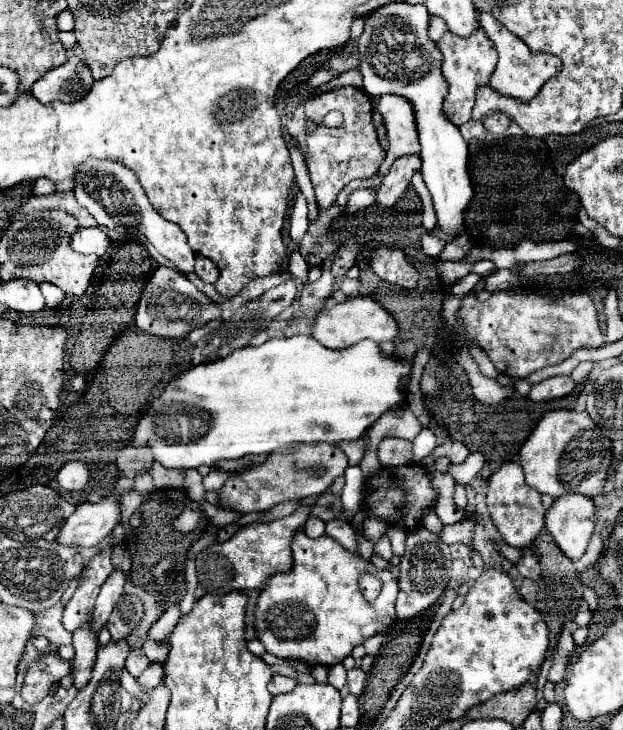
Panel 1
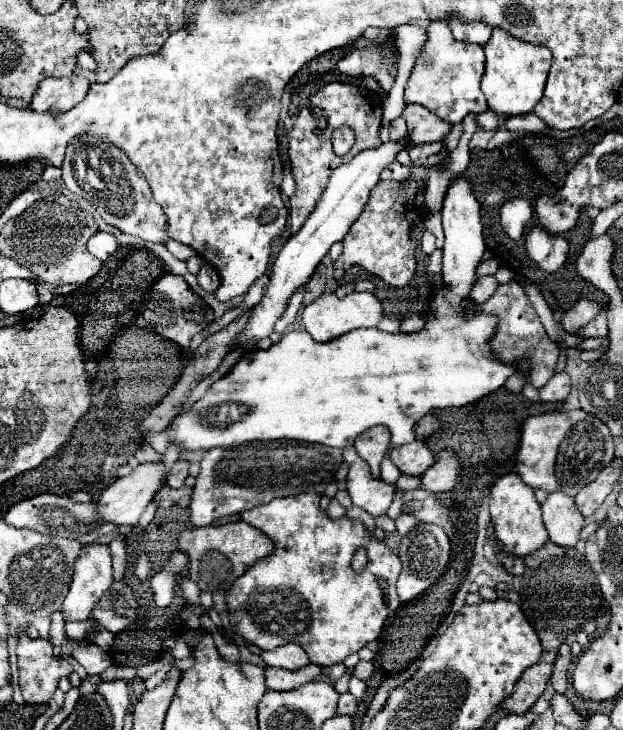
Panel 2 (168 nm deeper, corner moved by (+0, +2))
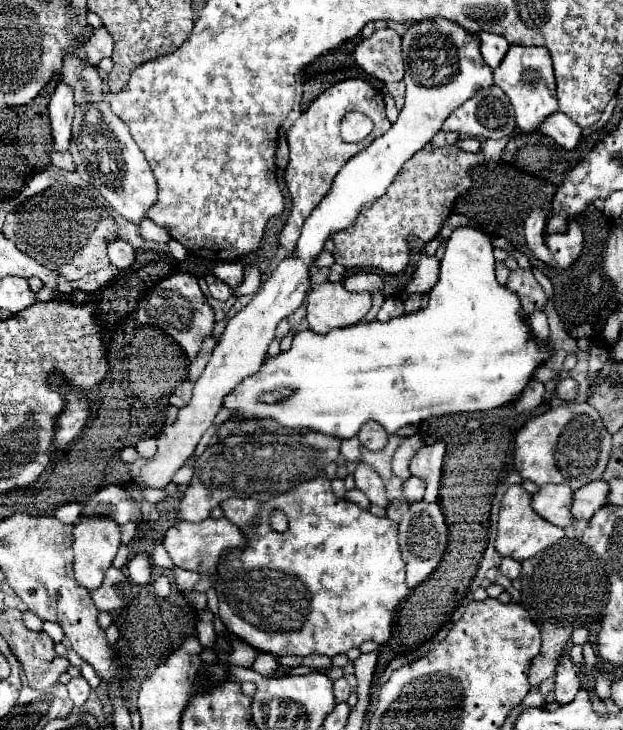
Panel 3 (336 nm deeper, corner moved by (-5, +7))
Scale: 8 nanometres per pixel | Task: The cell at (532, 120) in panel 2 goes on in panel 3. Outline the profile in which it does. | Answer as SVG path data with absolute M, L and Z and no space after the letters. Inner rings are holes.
M560 111L556 115L552 115L550 119L546 119L546 123L540 131L544 135L552 137L564 149L574 149L582 137L582 127L578 127L568 115L564 115Z

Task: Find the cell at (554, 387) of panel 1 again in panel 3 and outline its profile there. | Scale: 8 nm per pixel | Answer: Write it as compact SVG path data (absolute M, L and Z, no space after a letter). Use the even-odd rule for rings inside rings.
M566 377L560 381L558 389L556 389L556 395L562 399L562 401L574 401L576 395L578 395L578 383L572 379L572 377Z

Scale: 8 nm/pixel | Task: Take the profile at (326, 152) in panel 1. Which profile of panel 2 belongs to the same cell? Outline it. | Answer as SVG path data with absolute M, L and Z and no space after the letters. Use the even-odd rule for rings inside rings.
M331 82L325 84L317 94L309 98L309 104L301 108L293 132L289 132L289 158L291 170L297 182L297 194L289 200L289 224L291 232L295 234L307 216L317 206L321 192L327 188L331 172L355 158L355 154L371 148L379 148L379 128L381 128L381 100L377 92L371 92L363 86L345 84L345 82ZM349 126L355 132L355 144L345 156L335 156L331 136L337 128Z

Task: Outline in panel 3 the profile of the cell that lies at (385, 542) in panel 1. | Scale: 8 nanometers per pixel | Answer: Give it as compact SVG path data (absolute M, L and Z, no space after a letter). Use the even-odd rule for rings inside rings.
M360 461L356 465L356 469L354 469L354 479L356 479L356 487L366 493L366 497L370 499L370 503L380 505L380 507L388 505L384 483L382 483L380 475L376 473L376 469L372 465Z

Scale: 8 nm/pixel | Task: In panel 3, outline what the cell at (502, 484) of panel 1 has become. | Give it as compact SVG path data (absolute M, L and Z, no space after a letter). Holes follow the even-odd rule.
M522 485L508 487L506 495L502 497L500 505L500 517L498 517L498 539L496 539L496 551L502 557L510 557L516 561L524 561L540 553L542 549L554 545L558 539L564 537L562 527L554 527L552 523L546 523L536 511L530 507L530 493L522 489Z

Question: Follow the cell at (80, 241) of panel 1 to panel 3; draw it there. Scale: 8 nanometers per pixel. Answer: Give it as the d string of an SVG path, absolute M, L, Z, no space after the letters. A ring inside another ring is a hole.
M116 239L114 243L108 245L108 255L110 255L110 263L114 267L128 269L136 259L136 249L130 243L126 243L122 239Z

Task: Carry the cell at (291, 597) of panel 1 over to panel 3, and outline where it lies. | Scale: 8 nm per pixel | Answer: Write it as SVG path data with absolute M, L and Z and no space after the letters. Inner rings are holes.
M318 471L314 479L300 483L294 493L276 495L266 503L232 497L220 507L224 517L238 525L242 535L246 535L246 547L224 551L216 571L218 615L228 631L254 645L254 649L276 657L312 653L334 657L352 647L360 647L364 641L382 645L390 639L394 609L410 593L404 581L404 561L394 521L376 517L346 499L338 499L330 489L324 471ZM272 509L280 509L288 517L286 533L278 533L270 527ZM252 519L258 519L260 525L252 525Z

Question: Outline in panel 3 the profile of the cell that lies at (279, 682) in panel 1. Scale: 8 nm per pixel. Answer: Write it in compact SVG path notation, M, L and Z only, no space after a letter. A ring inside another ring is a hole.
M308 655L302 659L302 665L316 667L316 669L328 669L328 667L332 667L332 659L326 655Z

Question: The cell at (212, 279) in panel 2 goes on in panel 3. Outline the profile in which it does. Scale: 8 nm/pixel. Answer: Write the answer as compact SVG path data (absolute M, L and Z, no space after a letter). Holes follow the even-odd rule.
M206 275L206 283L208 283L208 291L214 299L218 301L226 301L228 297L232 297L232 287L228 287L226 283L222 283L218 277L214 275Z

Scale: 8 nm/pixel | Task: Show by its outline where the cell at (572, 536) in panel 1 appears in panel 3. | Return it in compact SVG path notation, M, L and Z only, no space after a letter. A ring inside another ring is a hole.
M542 485L532 495L532 509L558 527L568 527L574 523L574 519L570 519L570 503L572 489L566 485Z

